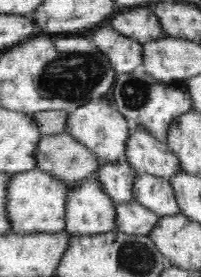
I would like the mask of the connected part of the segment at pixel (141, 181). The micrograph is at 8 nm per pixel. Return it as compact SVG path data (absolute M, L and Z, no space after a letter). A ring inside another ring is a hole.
M136 173L133 179L133 199L158 216L181 213L171 183L166 178Z

